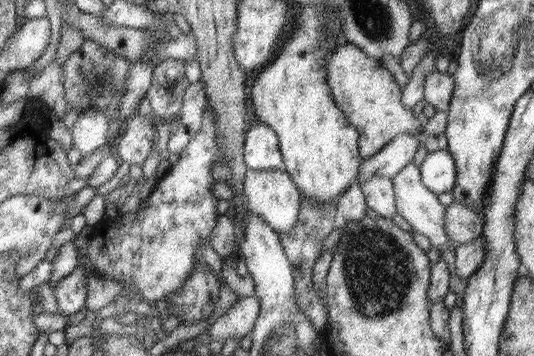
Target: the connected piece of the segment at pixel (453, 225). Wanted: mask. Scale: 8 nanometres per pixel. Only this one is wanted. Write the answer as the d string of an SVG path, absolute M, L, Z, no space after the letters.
M460 203L445 207L447 235L457 244L466 244L482 238L483 215Z

